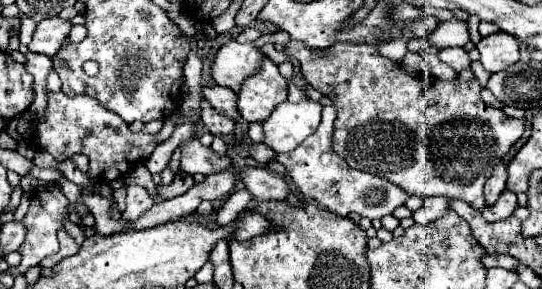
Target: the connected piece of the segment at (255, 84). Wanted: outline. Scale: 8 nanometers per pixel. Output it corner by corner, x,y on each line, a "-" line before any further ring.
268,57
262,59
258,75
250,75
242,83
242,91
238,93
238,107
242,119
264,123
270,113
286,101
288,97
288,79
280,75
278,65

